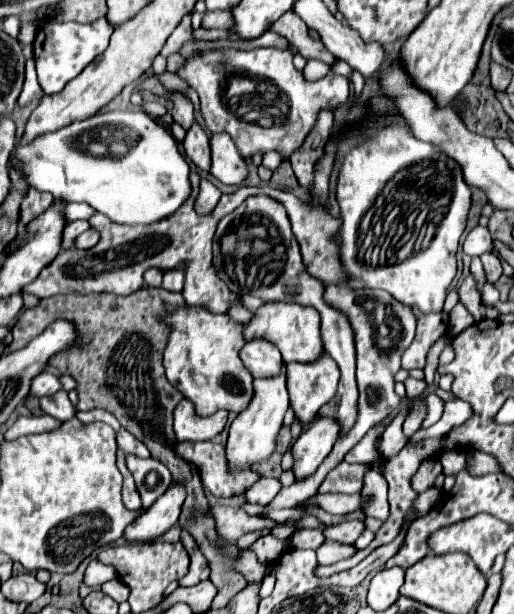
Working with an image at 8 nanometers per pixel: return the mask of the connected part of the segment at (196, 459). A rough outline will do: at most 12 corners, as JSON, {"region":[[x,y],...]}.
{"region":[[179,442],[181,460],[197,466],[216,497],[243,494],[259,476],[231,474],[225,450],[213,442]]}

